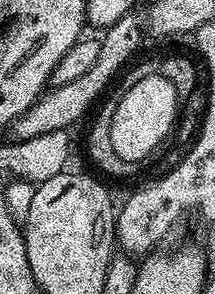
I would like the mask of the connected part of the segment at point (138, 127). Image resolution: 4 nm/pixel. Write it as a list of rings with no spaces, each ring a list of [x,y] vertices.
[[[150,71],[132,87],[122,90],[122,98],[116,107],[116,115],[112,115],[112,147],[122,161],[141,163],[166,136],[171,136],[176,122],[179,120],[180,98],[176,87],[168,83],[158,72]]]

